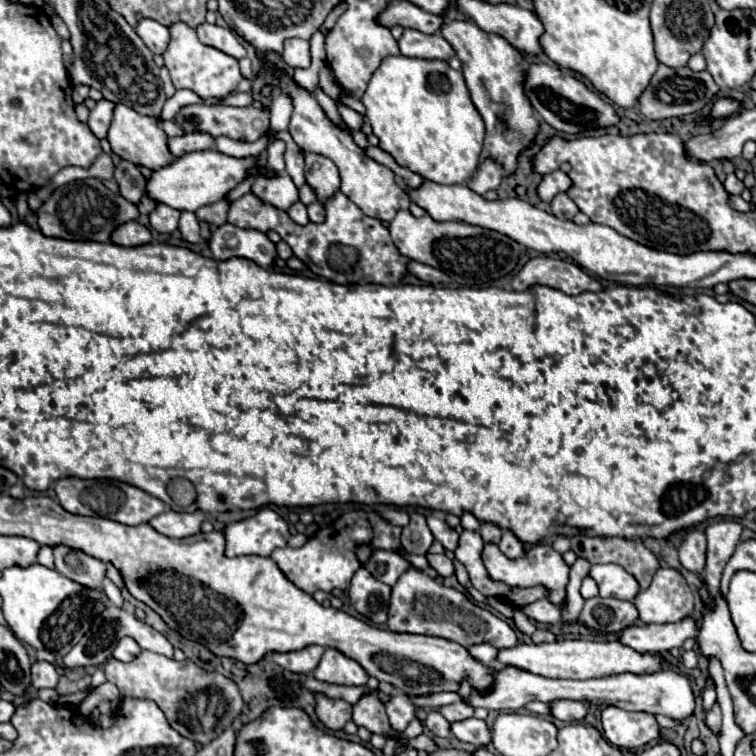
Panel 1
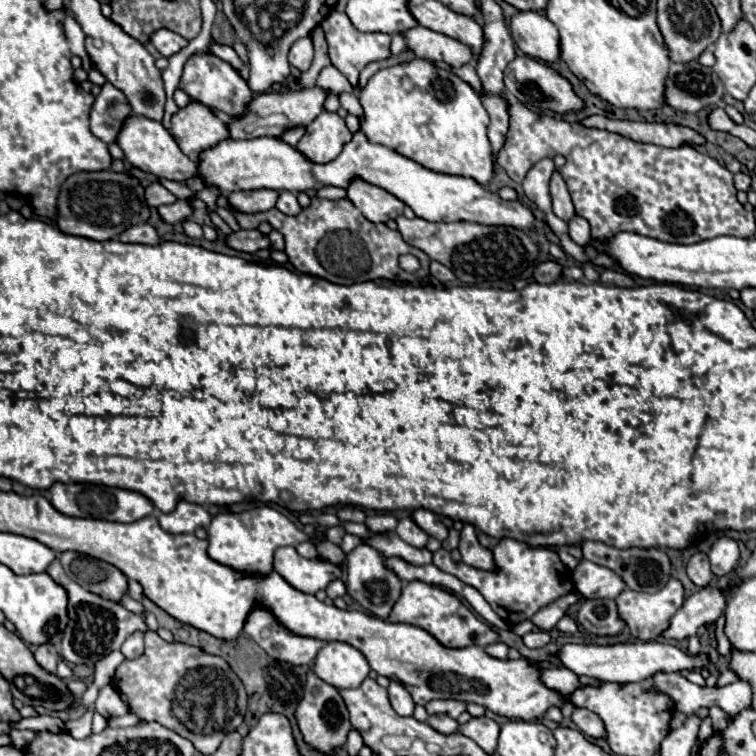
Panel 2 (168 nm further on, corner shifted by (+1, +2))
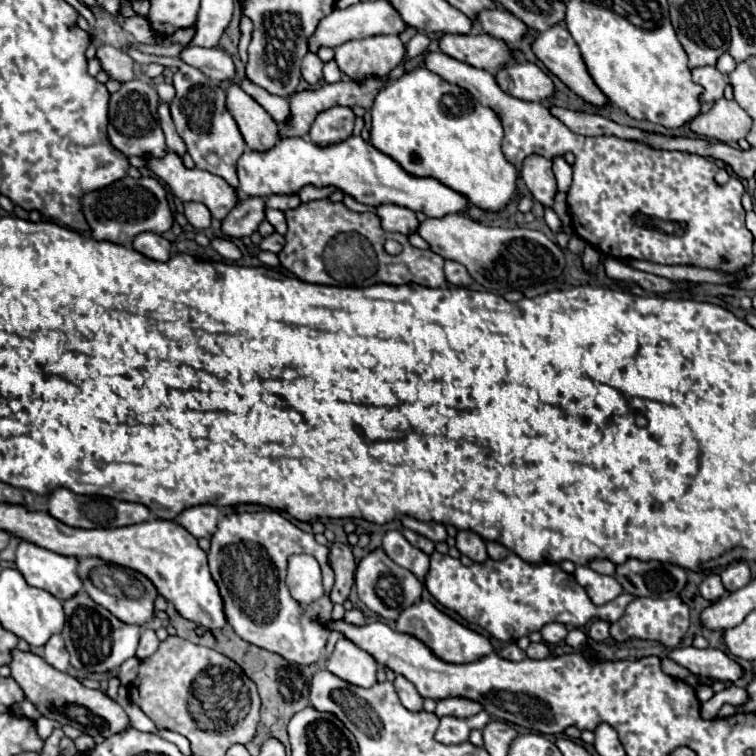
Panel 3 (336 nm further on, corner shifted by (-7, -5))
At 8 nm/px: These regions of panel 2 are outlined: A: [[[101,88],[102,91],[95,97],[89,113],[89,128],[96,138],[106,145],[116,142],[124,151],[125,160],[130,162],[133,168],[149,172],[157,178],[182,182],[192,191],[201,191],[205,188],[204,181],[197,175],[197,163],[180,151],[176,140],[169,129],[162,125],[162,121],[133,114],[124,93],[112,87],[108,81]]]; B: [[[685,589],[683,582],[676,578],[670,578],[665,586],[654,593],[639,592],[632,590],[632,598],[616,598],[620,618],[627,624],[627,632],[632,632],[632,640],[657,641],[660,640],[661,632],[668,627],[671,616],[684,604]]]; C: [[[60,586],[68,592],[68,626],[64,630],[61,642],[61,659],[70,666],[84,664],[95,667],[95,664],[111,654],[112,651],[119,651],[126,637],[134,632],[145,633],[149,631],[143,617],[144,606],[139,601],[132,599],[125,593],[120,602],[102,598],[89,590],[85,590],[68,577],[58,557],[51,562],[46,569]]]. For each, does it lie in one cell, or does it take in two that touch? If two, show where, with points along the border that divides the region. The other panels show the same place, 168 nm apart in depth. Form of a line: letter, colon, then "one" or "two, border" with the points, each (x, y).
A: two, border (132, 114), (121, 124), (115, 141)
B: one
C: two, border (118, 602), (130, 611), (142, 615)

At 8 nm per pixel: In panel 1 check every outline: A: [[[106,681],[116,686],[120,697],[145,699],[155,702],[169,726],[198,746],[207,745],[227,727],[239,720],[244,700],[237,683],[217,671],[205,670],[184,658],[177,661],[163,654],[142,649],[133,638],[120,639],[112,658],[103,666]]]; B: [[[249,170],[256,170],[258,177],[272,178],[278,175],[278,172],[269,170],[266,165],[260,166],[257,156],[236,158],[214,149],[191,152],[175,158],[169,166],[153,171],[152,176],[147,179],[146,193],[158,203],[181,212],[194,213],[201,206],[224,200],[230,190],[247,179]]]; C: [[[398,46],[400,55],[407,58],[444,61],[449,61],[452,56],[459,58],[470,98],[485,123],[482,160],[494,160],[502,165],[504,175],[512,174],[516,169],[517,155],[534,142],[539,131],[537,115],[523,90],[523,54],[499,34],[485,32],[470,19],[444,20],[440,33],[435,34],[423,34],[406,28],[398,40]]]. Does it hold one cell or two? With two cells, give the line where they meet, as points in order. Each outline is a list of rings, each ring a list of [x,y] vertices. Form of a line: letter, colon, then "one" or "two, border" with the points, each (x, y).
A: two, border (142, 649), (131, 661), (126, 662), (114, 657), (112, 658)
B: one
C: two, border (440, 33), (454, 49), (456, 55)

